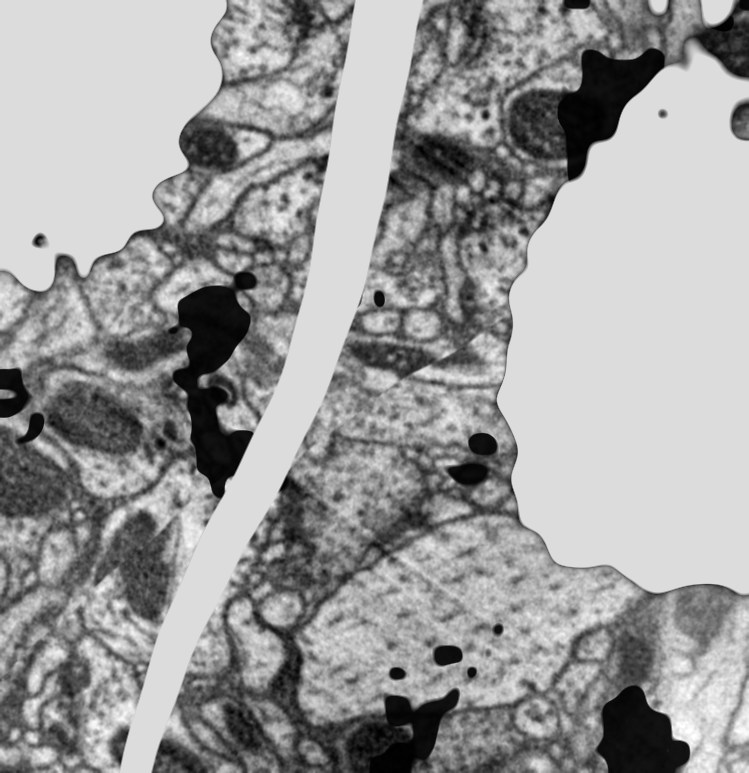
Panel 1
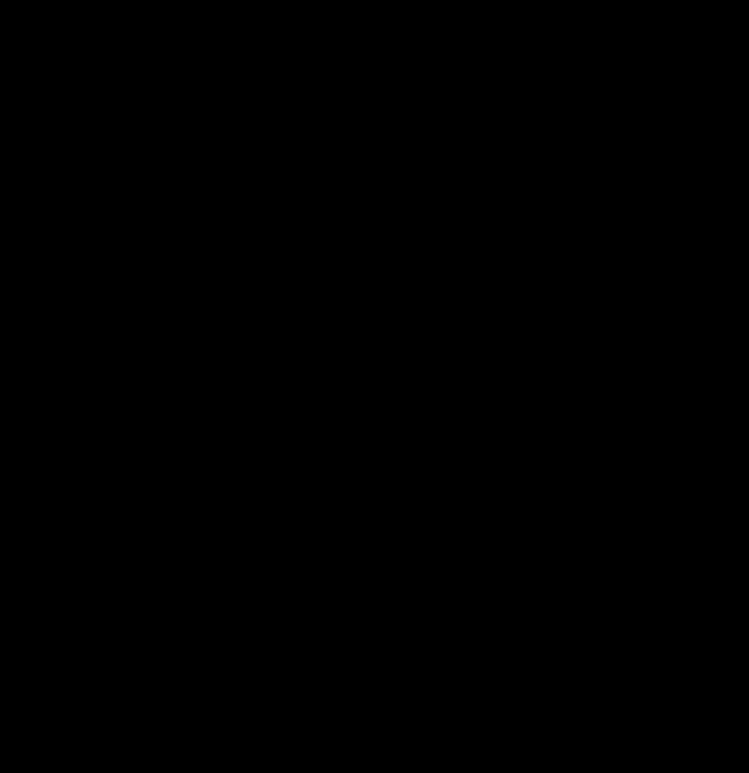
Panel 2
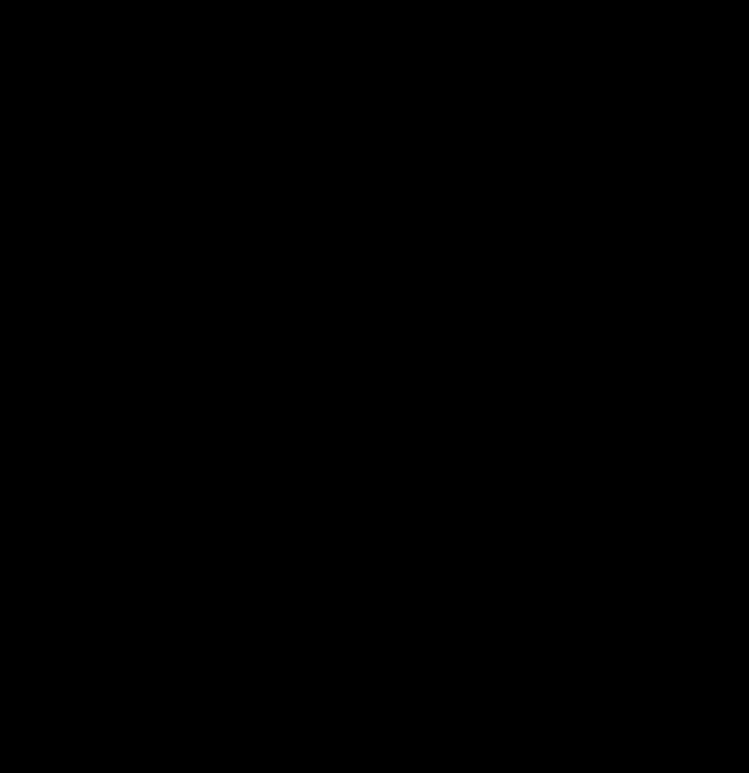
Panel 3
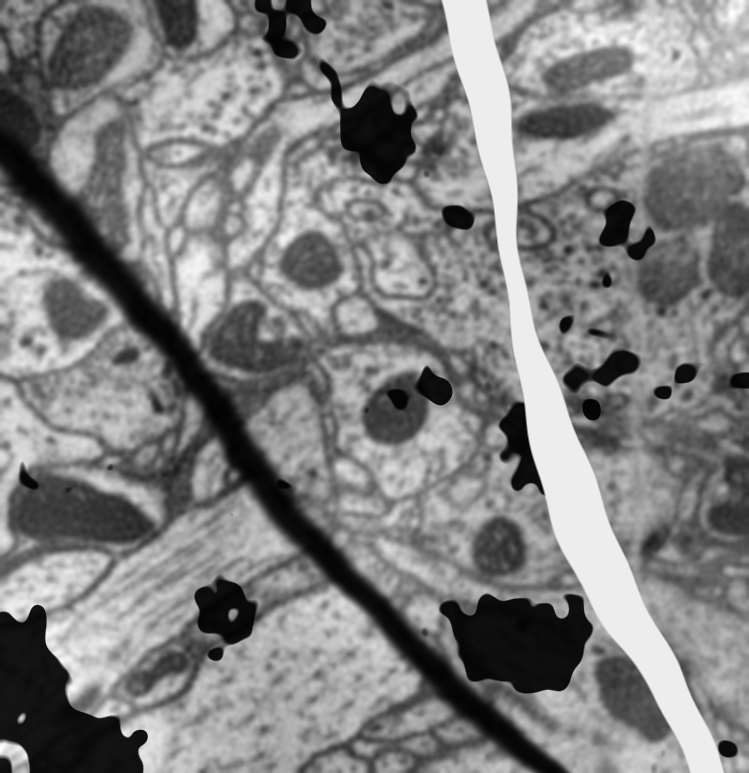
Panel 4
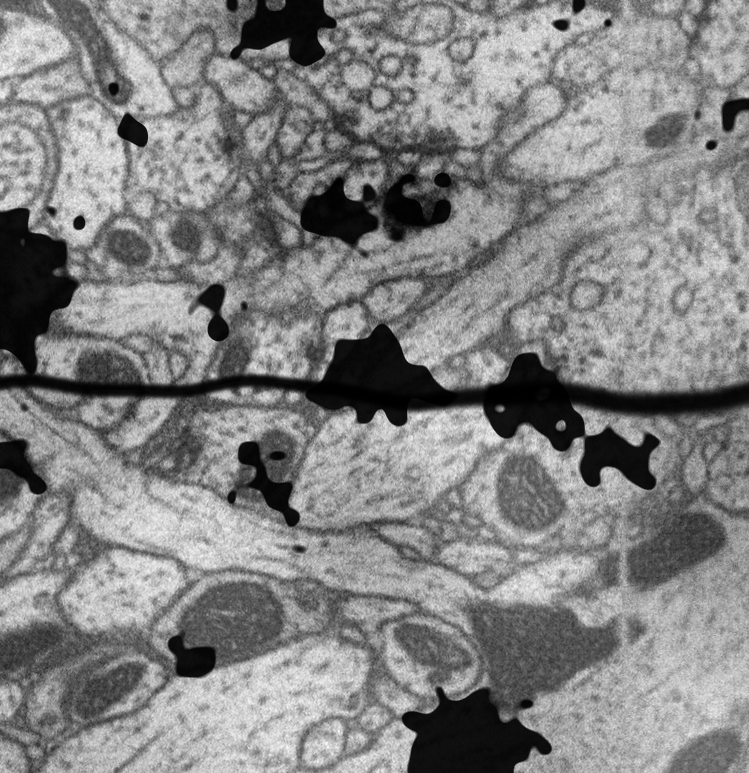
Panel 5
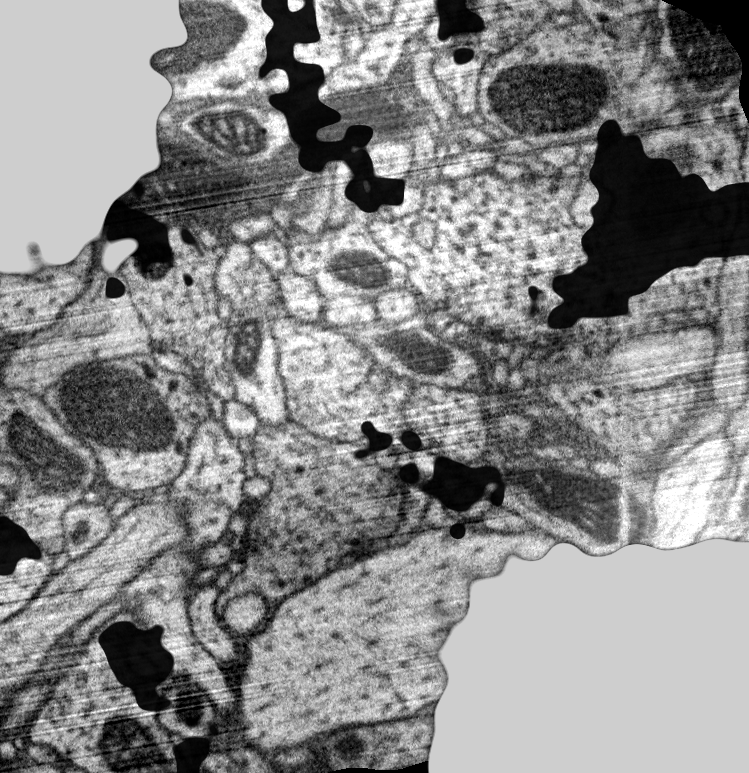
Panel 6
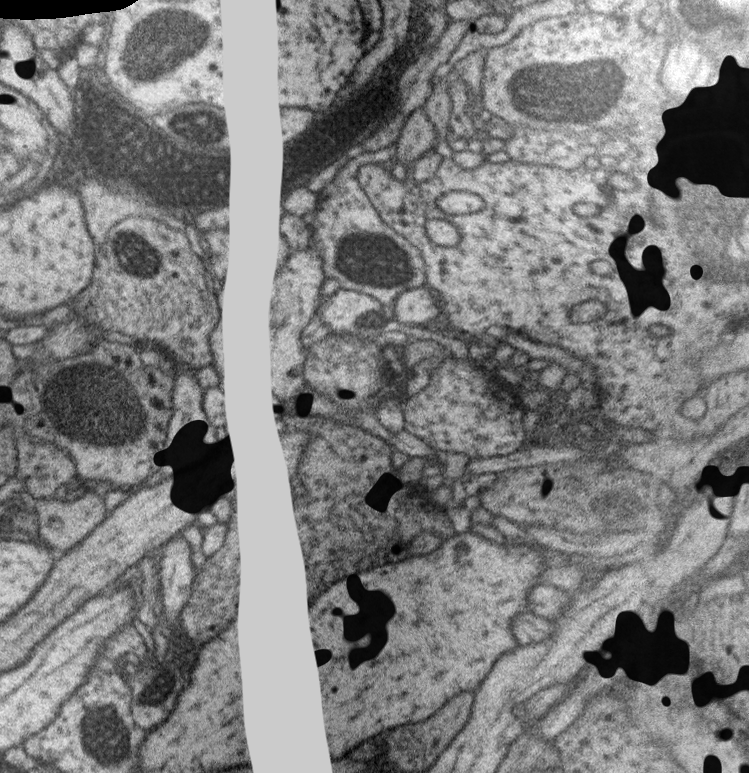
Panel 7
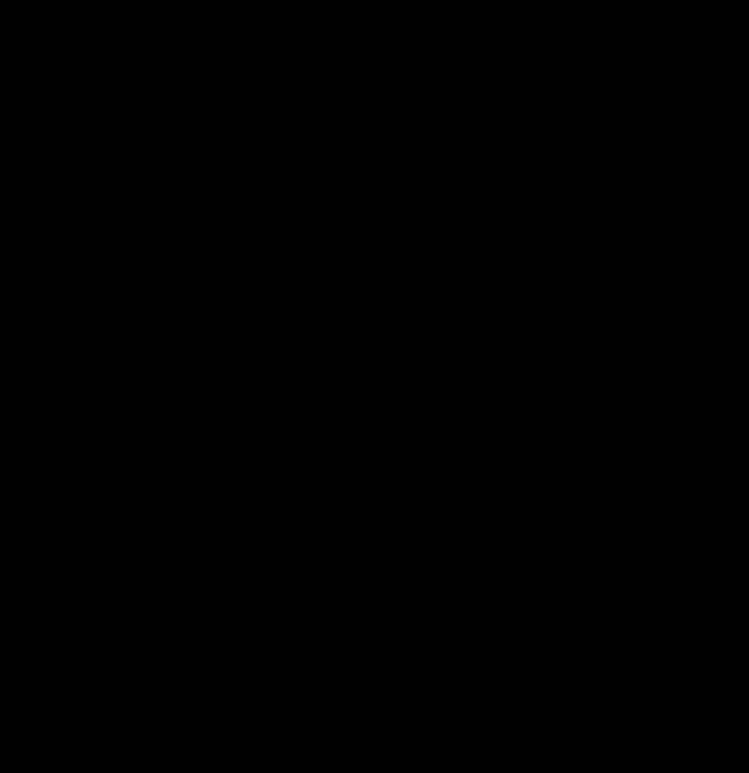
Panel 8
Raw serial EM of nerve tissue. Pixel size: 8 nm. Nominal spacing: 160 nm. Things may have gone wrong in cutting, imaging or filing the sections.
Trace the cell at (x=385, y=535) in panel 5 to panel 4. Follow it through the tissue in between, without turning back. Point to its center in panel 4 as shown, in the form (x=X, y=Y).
(x=425, y=614)

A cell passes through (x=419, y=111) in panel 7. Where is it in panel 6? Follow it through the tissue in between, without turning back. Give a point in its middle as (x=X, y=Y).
(x=388, y=163)

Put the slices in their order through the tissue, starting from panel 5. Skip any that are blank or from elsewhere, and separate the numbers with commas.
5, 4, 7, 6, 1

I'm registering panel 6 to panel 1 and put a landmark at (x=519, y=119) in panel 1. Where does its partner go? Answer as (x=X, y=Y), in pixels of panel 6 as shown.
(x=500, y=98)

